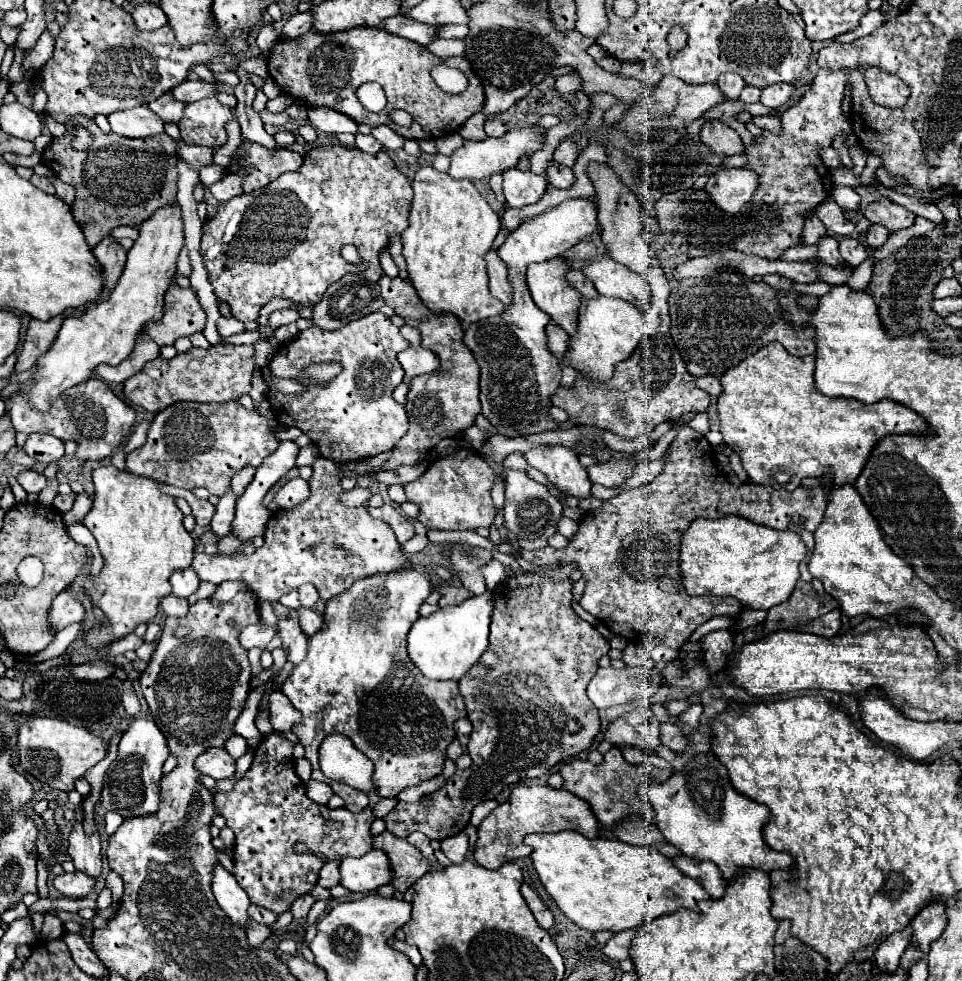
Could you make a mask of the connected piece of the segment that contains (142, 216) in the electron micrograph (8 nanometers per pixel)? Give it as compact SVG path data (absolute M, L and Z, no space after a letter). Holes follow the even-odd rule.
M78 116L66 126L62 138L54 138L42 152L44 164L66 184L76 188L76 200L72 204L72 216L80 224L88 246L96 246L118 226L142 224L158 208L176 204L178 182L178 156L176 142L164 132L150 138L124 138L118 134L104 134L92 120ZM78 126L88 128L92 144L86 150L74 150L72 140Z

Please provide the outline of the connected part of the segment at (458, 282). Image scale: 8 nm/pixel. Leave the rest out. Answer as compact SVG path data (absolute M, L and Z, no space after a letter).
M432 166L418 168L414 180L410 226L402 232L402 254L408 276L422 302L438 314L450 312L466 324L496 316L504 310L488 290L486 252L500 232L500 216L490 208L474 182L456 180Z

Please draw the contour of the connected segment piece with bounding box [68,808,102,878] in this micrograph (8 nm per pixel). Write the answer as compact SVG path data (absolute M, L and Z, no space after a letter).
M76 808L76 826L68 838L68 854L78 872L84 872L92 878L100 878L102 874L102 854L100 854L100 836L86 836L82 830L82 808Z

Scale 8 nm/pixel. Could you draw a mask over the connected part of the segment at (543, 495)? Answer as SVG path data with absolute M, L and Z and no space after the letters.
M506 470L506 504L504 504L504 522L508 530L518 536L518 544L524 550L544 548L546 540L556 534L556 522L562 516L562 502L542 484L534 482L524 470Z

